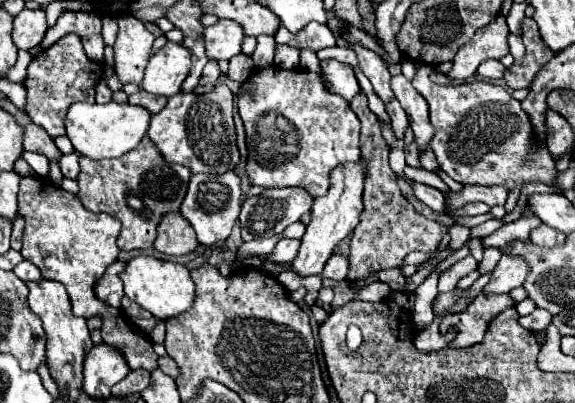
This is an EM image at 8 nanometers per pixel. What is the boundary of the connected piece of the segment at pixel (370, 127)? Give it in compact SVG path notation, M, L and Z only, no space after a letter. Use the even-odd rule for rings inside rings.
M359 92L349 104L351 104L351 110L357 114L357 118L361 120L361 156L369 160L365 192L363 192L365 210L361 214L361 222L353 230L351 254L349 254L349 264L351 264L349 282L355 282L375 274L377 270L401 266L403 258L413 250L427 252L427 254L437 250L439 244L445 240L445 236L449 236L449 228L417 214L413 206L401 196L399 186L395 182L395 174L387 162L389 146L381 136L377 116L367 106L365 94Z

